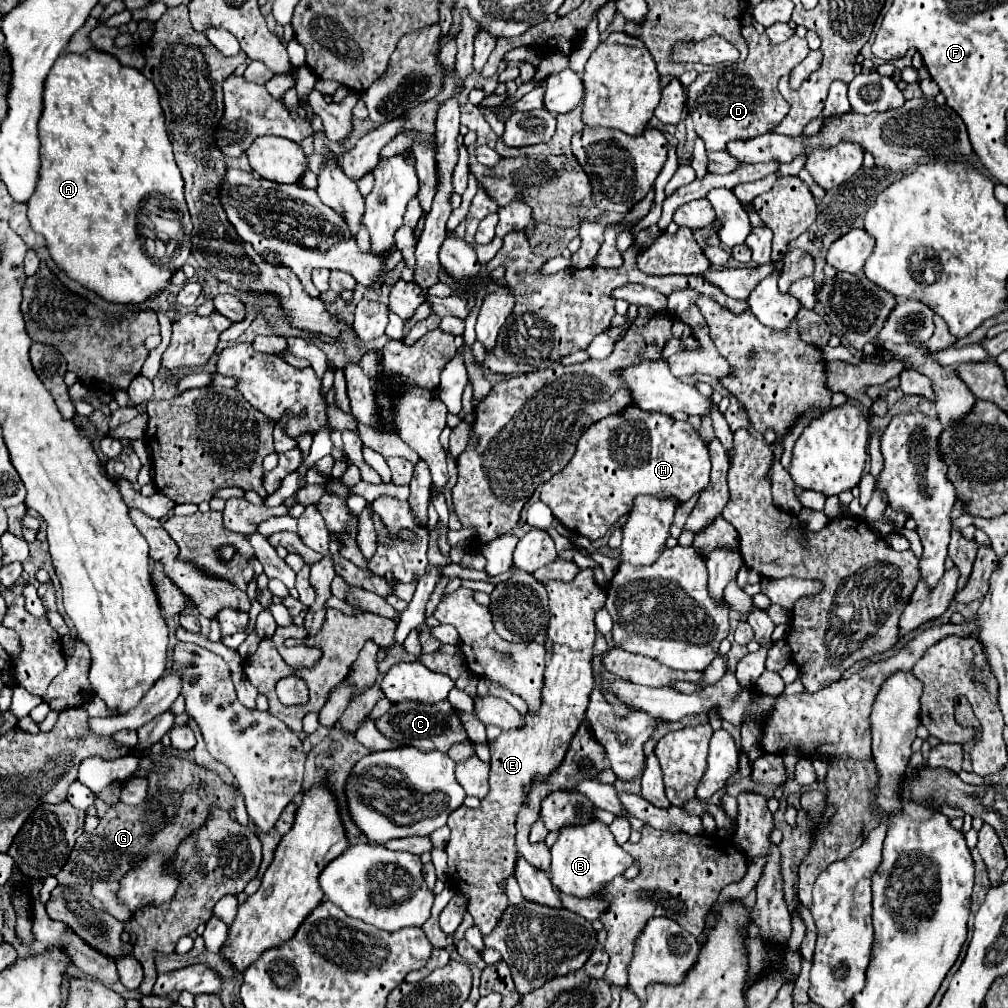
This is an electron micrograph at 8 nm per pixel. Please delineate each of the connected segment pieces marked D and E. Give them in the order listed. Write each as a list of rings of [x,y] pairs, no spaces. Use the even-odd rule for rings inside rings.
[[[744,26],[742,36],[750,48],[748,58],[732,68],[718,68],[704,74],[686,88],[690,114],[694,118],[696,134],[706,142],[708,152],[724,150],[730,140],[748,140],[770,132],[782,122],[790,106],[780,96],[776,84],[780,76],[790,74],[810,52],[806,38],[792,34],[782,44],[772,44],[766,34],[758,34],[754,26]]]
[[[590,568],[580,570],[576,578],[566,584],[552,580],[546,584],[548,590],[548,640],[546,640],[546,670],[544,670],[544,686],[542,686],[542,706],[530,714],[530,710],[524,714],[524,726],[518,730],[502,730],[502,734],[496,740],[490,740],[490,790],[486,798],[480,802],[478,808],[466,808],[460,806],[454,810],[448,818],[448,828],[452,830],[450,840],[446,844],[448,854],[448,870],[446,870],[446,882],[460,894],[468,898],[468,912],[472,914],[476,926],[486,936],[494,926],[498,924],[504,910],[510,906],[506,898],[506,878],[514,874],[514,866],[518,860],[518,850],[514,844],[514,822],[518,816],[518,810],[522,808],[522,802],[526,802],[526,790],[530,790],[530,782],[534,782],[536,776],[548,778],[560,764],[562,758],[570,746],[572,736],[576,734],[580,722],[584,720],[590,692],[594,690],[594,676],[592,676],[592,646],[596,638],[596,624],[594,614],[598,608],[606,602],[606,592],[594,582],[594,572]]]

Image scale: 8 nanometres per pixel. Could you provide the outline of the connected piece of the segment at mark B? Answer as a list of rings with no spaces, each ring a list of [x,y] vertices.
[[[592,820],[582,826],[568,826],[560,830],[560,836],[552,846],[550,882],[558,892],[572,894],[576,898],[596,898],[604,886],[630,868],[632,862],[632,856],[616,844],[610,828],[600,820]]]

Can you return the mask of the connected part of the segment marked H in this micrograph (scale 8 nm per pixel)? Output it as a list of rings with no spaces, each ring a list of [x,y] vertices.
[[[628,406],[624,412],[612,414],[592,424],[582,434],[570,464],[558,474],[554,474],[546,484],[542,484],[540,500],[550,506],[552,514],[556,516],[556,520],[560,520],[562,526],[590,540],[598,540],[610,530],[610,526],[620,516],[626,516],[632,510],[636,496],[640,494],[648,494],[656,498],[674,496],[676,502],[684,504],[696,492],[704,490],[708,482],[710,482],[708,446],[688,422],[672,420],[670,416],[664,416],[664,414],[646,412],[638,406]]]

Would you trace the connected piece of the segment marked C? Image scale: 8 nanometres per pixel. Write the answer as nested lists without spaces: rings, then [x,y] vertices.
[[[448,700],[436,702],[436,704],[420,704],[420,702],[398,702],[394,704],[384,716],[374,720],[376,728],[390,740],[400,742],[402,746],[414,746],[422,752],[440,750],[448,752],[448,748],[456,742],[466,740],[466,734],[462,730],[462,724],[456,716],[456,710]]]

